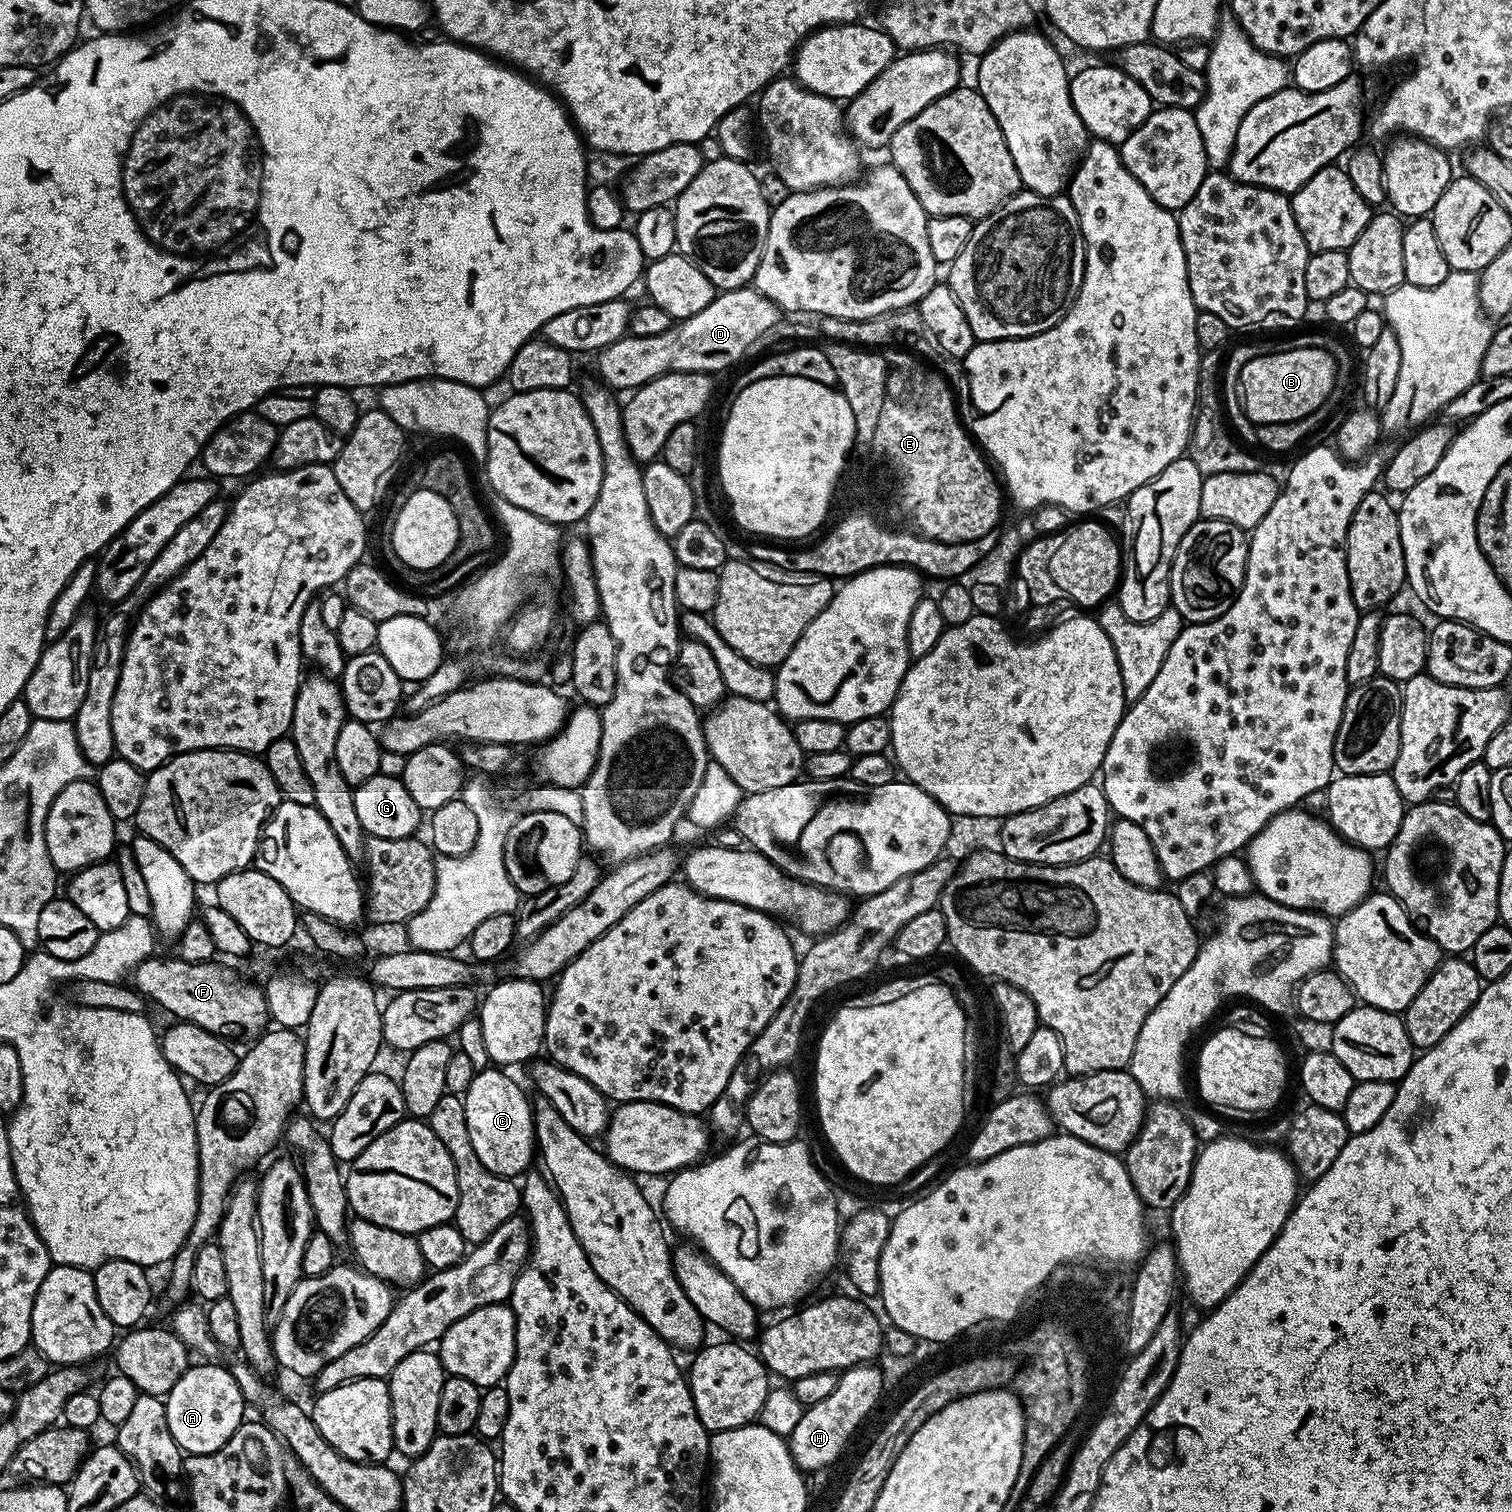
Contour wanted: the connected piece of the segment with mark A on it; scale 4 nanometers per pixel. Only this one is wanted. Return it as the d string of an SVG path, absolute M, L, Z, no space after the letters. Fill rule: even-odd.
M220 1362L193 1363L178 1382L174 1382L174 1390L170 1390L164 1405L166 1406L166 1422L170 1422L170 1434L174 1434L174 1442L178 1442L181 1453L189 1456L205 1456L214 1454L240 1429L246 1419L246 1405L242 1398L242 1390L238 1390L238 1382L234 1382L234 1374Z

